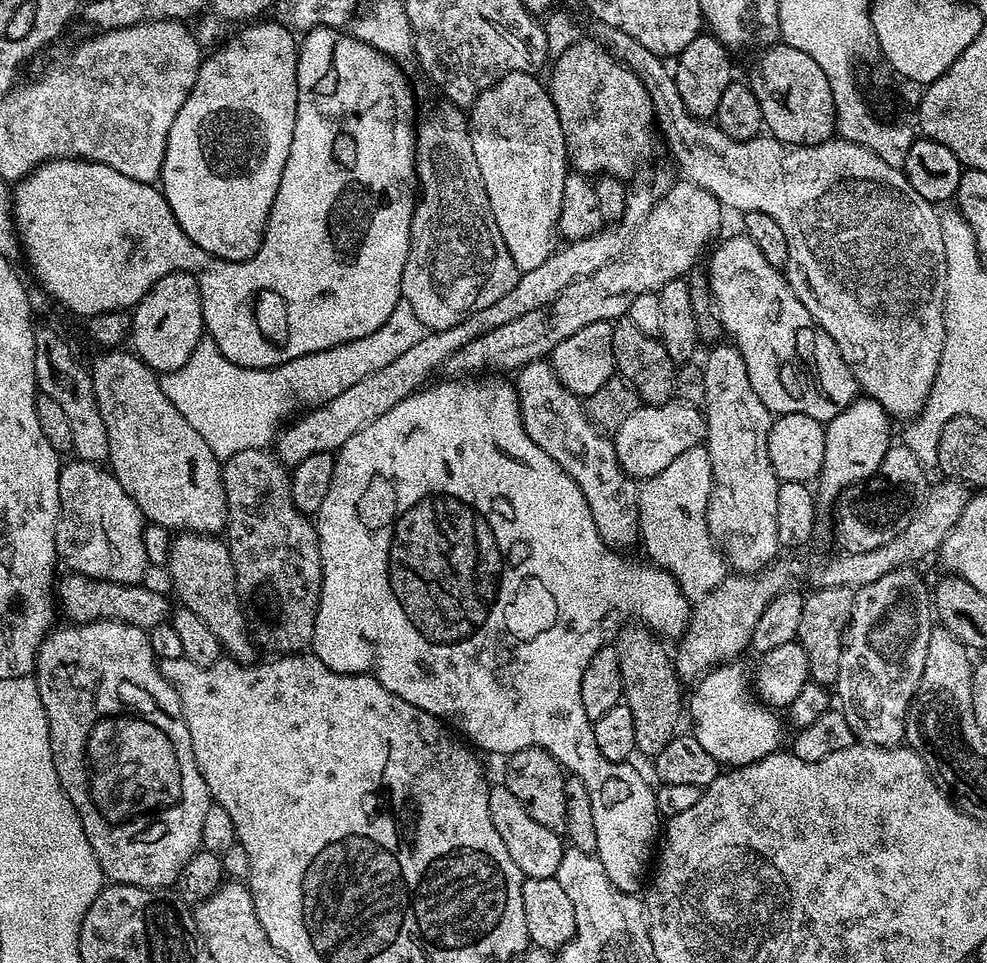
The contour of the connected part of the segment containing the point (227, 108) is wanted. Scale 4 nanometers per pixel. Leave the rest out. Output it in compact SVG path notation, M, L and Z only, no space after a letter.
M256 22L251 26L241 27L244 29L233 40L226 41L224 45L221 43L215 49L217 52L209 60L207 57L201 63L196 75L196 85L190 90L190 98L186 98L182 110L178 110L178 118L174 118L174 126L170 126L170 134L166 142L166 158L160 171L159 183L162 185L164 197L168 199L170 210L180 224L181 230L191 238L193 244L197 244L209 256L219 258L224 262L248 260L260 249L260 241L264 238L264 227L268 225L268 215L272 209L274 198L278 194L278 186L280 185L282 170L286 166L286 158L290 154L290 142L294 138L298 40L287 27L284 29L280 24L260 23L264 22Z

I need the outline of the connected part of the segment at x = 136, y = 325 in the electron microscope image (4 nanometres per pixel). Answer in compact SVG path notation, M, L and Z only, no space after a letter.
M191 272L166 274L152 285L152 289L135 305L132 314L130 338L132 334L132 340L136 343L135 355L160 374L175 372L181 368L196 351L205 331L202 298L196 285L196 277Z

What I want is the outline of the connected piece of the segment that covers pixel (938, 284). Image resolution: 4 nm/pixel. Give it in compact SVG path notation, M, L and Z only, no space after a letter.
M672 108L668 112L672 120L676 120L676 140L688 148L684 152L684 164L688 164L687 179L693 180L698 186L702 186L725 209L737 208L740 214L746 212L765 212L782 226L782 234L786 234L788 243L788 262L786 265L786 279L788 287L794 290L794 294L810 310L810 314L816 319L816 324L830 334L830 338L836 343L836 349L842 354L847 362L848 368L855 376L857 385L864 388L871 399L879 402L889 417L896 416L903 422L911 421L919 416L924 409L924 403L928 400L930 390L934 386L936 371L942 358L946 330L944 329L944 293L946 291L946 265L944 263L944 243L942 242L942 230L940 228L941 213L935 212L933 201L922 198L914 186L904 177L903 171L899 168L892 168L882 158L878 158L869 148L861 148L858 144L847 142L825 142L823 144L810 144L807 146L789 146L781 144L775 138L757 138L755 140L729 140L728 136L714 122L699 116L692 116L680 108Z

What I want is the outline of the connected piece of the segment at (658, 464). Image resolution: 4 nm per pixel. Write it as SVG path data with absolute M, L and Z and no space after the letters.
M669 402L659 406L641 406L622 422L614 432L616 457L622 470L633 478L656 476L674 458L697 447L706 436L706 416L699 407L683 402Z

